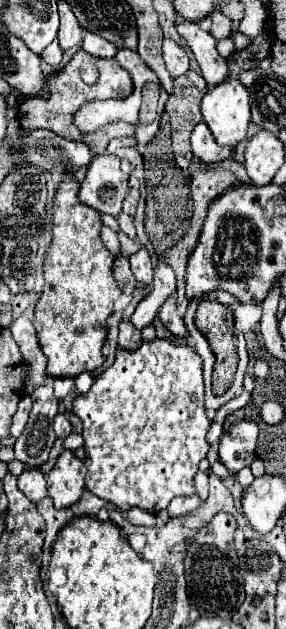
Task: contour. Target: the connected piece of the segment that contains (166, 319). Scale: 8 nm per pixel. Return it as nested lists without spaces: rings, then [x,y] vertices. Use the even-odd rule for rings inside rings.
[[[171,292],[171,296],[163,302],[161,310],[159,310],[159,318],[165,324],[165,328],[175,334],[175,336],[185,336],[187,328],[183,324],[183,318],[179,316],[179,312],[175,310],[175,302],[177,302],[177,292]]]

